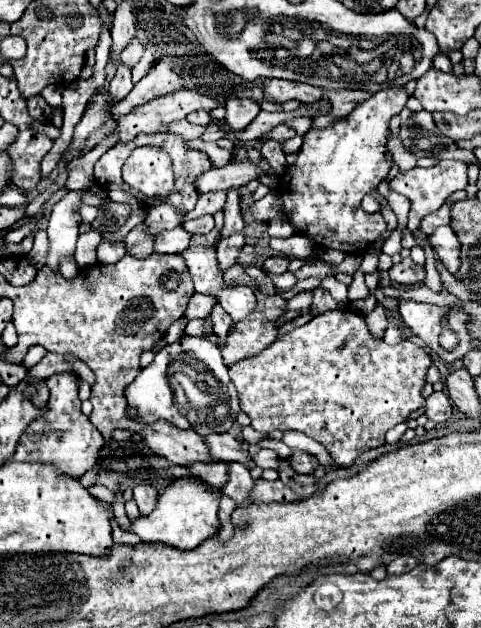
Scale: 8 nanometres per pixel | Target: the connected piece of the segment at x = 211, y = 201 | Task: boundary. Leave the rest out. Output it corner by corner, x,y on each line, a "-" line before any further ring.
210,192
210,194
206,194
206,196
200,196
196,208
184,216
184,222
186,222
186,220
192,220
192,218
200,218
200,216
204,216
204,214
216,214
218,210
222,210
222,208
220,208
222,202
218,200
216,194
218,194
218,192

